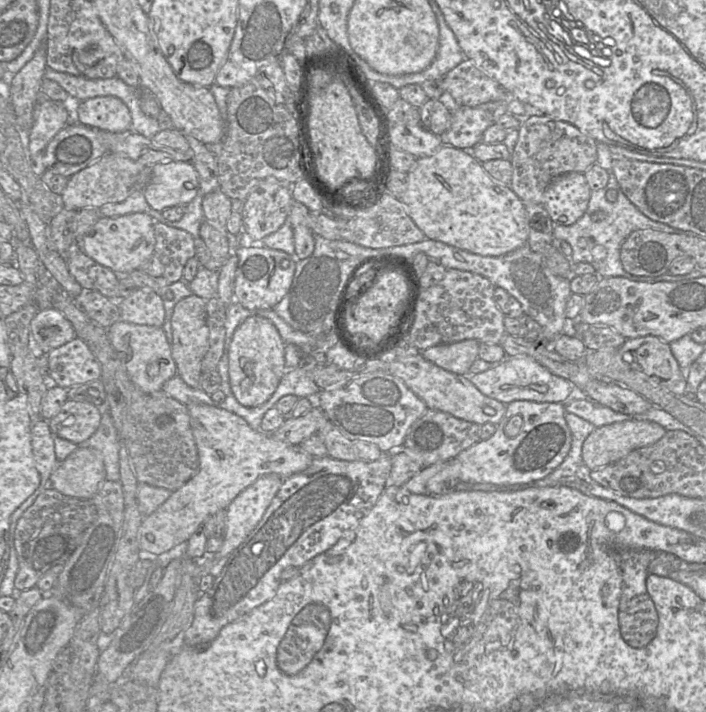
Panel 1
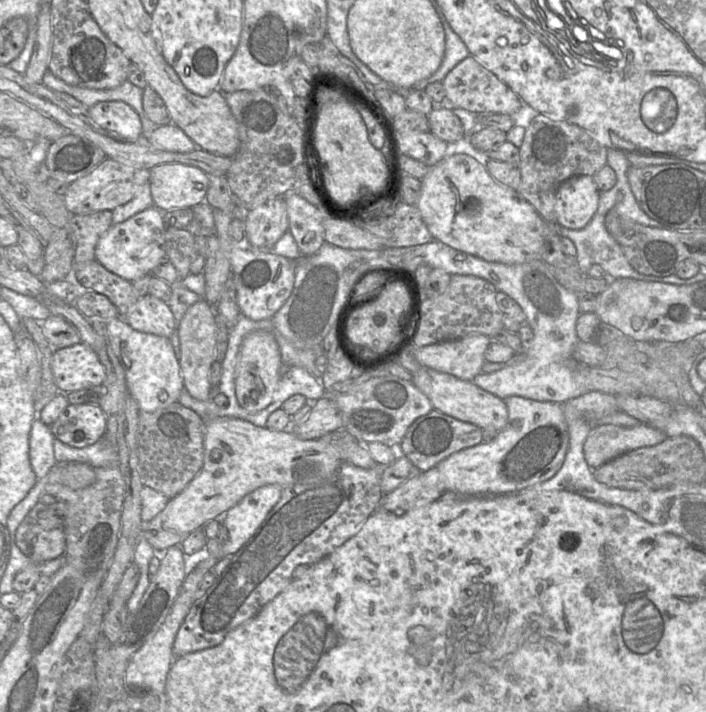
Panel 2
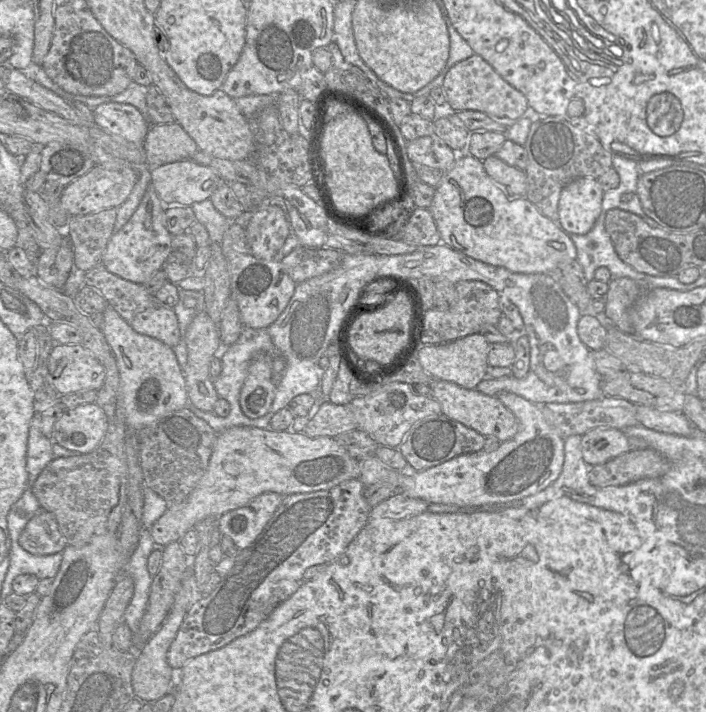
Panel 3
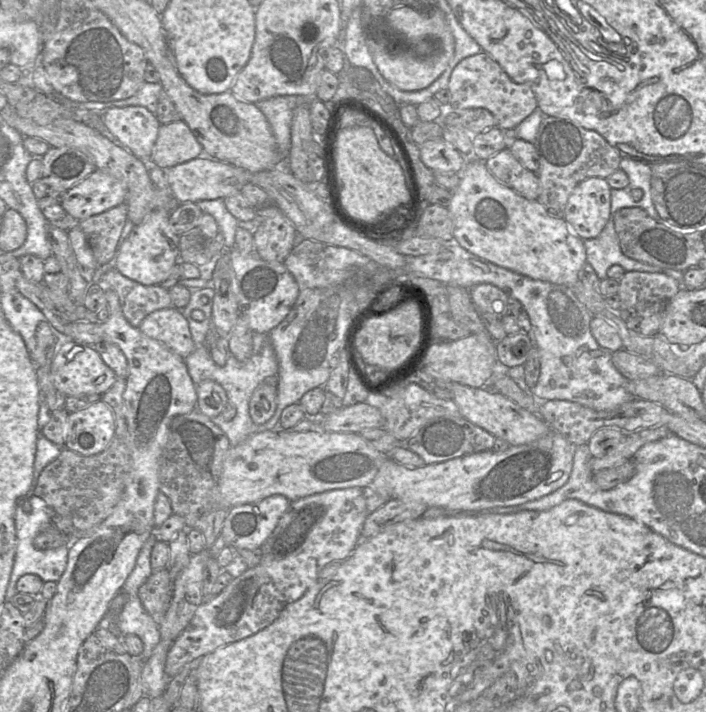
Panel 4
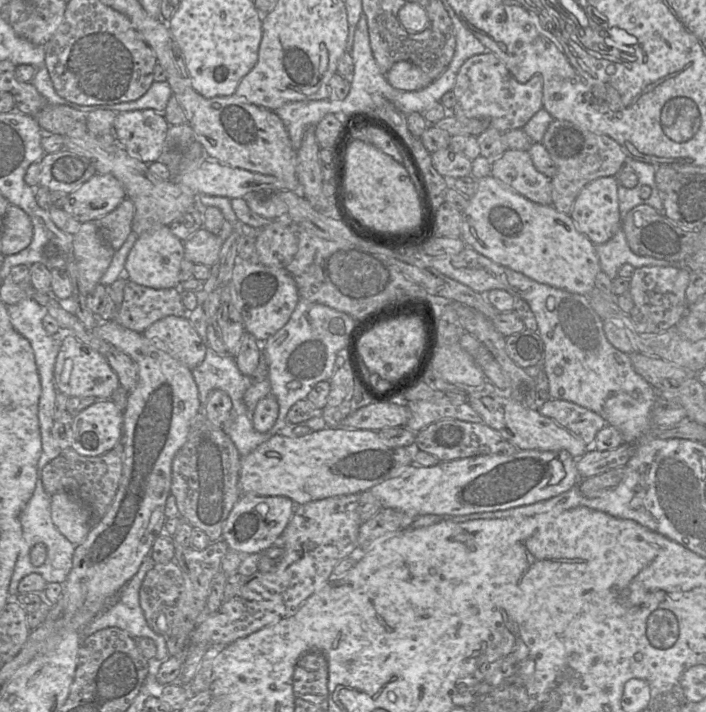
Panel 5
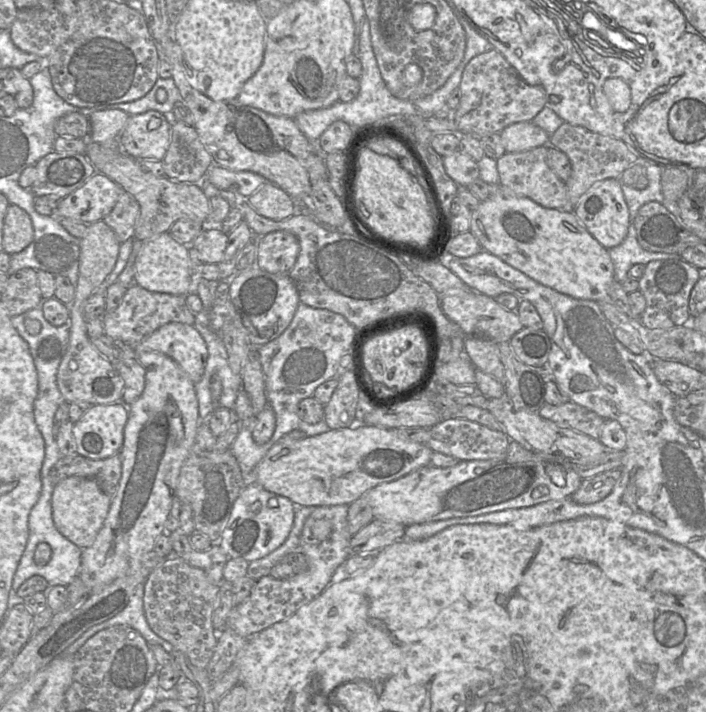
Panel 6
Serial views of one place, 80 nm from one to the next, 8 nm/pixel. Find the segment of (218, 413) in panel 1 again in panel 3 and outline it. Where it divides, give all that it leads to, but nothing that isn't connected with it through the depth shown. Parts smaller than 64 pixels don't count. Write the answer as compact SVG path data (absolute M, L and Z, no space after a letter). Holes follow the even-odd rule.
M235 426L218 433L208 468L188 498L167 509L150 527L156 547L180 541L195 524L206 518L219 518L241 508L257 496L273 492L281 496L332 488L344 481L359 479L359 461L333 437L311 438L290 428L274 431Z

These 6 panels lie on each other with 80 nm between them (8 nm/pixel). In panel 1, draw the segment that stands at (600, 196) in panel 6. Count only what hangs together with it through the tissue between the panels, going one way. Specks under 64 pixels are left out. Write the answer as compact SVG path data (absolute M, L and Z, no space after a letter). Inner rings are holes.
M566 173L548 185L543 206L555 224L569 226L586 213L591 192L584 173Z

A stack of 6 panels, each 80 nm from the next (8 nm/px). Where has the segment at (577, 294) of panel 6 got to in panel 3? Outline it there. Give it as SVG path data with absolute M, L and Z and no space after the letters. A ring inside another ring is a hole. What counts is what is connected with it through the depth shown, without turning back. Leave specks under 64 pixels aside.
M458 156L436 188L431 212L441 242L469 257L484 263L503 267L515 273L551 273L561 261L577 258L577 249L570 235L558 223L544 216L526 197L513 194L496 183L486 172L483 161L471 156Z

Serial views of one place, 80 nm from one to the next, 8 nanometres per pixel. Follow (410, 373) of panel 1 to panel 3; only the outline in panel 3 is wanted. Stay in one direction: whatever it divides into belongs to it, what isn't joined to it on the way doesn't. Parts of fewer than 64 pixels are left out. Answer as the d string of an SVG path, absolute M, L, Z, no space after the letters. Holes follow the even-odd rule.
M436 380L433 384L433 398L439 402L442 413L485 436L495 436L501 442L510 440L518 431L514 414L496 396L488 396L477 389L466 389L453 382Z

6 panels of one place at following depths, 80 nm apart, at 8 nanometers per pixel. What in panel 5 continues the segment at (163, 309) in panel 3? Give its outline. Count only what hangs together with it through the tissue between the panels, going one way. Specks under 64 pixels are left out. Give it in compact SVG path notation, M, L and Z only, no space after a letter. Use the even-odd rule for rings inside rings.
M167 316L152 324L143 335L190 370L205 358L206 345L185 317Z

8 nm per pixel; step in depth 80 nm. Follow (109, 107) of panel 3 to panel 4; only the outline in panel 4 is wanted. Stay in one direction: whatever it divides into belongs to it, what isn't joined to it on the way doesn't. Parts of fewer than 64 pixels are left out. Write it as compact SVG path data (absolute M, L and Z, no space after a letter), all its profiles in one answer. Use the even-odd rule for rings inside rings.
M142 106L112 107L100 112L104 126L114 139L148 163L161 125L156 115Z

